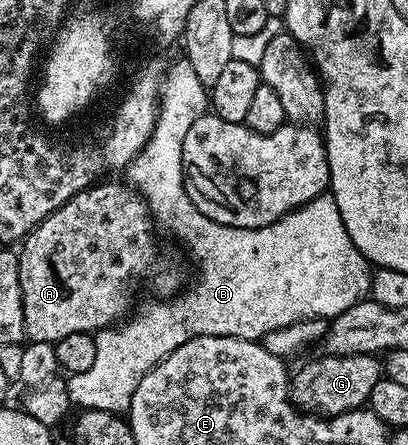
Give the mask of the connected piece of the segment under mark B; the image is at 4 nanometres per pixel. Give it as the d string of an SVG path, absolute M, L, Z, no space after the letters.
M178 57L170 67L166 66L163 71L163 78L161 81L161 102L157 104L155 129L151 133L147 145L143 145L143 149L129 162L127 168L127 174L129 174L129 179L127 178L128 186L132 187L133 190L144 199L146 205L149 206L149 214L153 216L154 224L156 224L162 232L165 230L167 234L174 235L174 237L189 250L190 257L197 262L197 284L195 284L190 291L185 291L182 295L177 295L174 299L167 300L166 303L145 303L141 308L138 306L136 308L136 311L138 310L137 316L135 316L135 311L135 314L128 321L122 322L120 325L105 327L101 331L96 332L95 361L92 362L91 369L88 369L86 372L70 374L67 379L69 397L74 408L105 410L116 413L128 412L129 406L131 405L131 397L135 393L139 381L143 381L143 377L147 372L152 371L155 365L159 365L171 353L175 353L175 349L179 349L179 345L187 345L187 341L191 341L195 337L214 335L215 337L239 337L240 339L255 339L259 341L265 334L270 333L271 330L283 329L284 326L293 325L304 319L325 319L332 321L339 313L351 309L351 305L360 303L362 299L370 294L370 287L373 279L371 265L363 257L363 253L359 253L359 249L355 249L351 237L347 237L347 228L343 225L343 217L339 217L339 205L335 205L332 194L326 193L323 195L316 195L310 203L305 203L301 207L296 207L294 211L289 211L282 219L277 219L274 223L267 225L266 227L228 227L222 223L216 223L214 219L208 219L203 213L199 213L199 209L195 209L195 205L191 201L191 197L185 188L183 141L187 138L187 133L190 131L191 125L195 125L195 121L199 121L199 117L203 117L207 114L207 108L209 106L209 91L203 89L198 74L192 71L189 60L184 57Z

